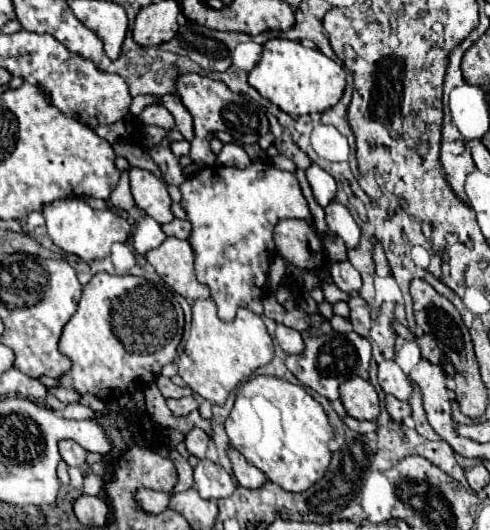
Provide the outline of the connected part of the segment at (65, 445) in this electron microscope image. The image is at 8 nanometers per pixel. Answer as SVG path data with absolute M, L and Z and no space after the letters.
M62 440L60 442L60 454L62 454L62 460L68 464L68 466L76 466L80 470L86 470L90 468L90 464L86 462L86 450L82 446L78 446L76 442L70 442L70 440Z

